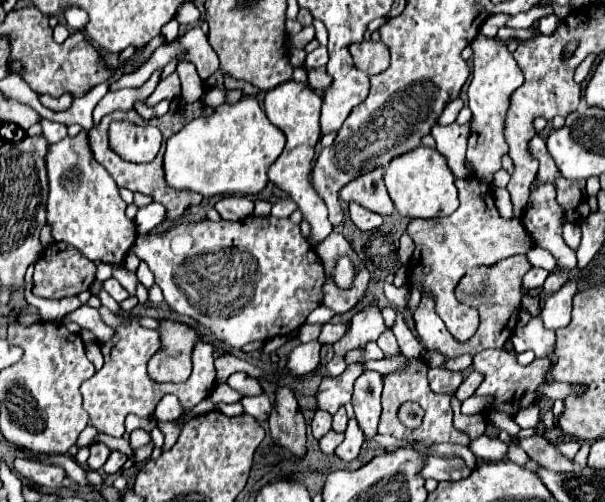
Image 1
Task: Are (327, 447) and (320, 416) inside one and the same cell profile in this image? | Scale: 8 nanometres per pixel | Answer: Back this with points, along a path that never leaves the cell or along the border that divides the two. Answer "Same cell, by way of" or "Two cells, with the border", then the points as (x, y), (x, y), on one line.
Two cells, with the border (319, 440), (324, 435), (326, 435), (328, 431), (332, 430)

